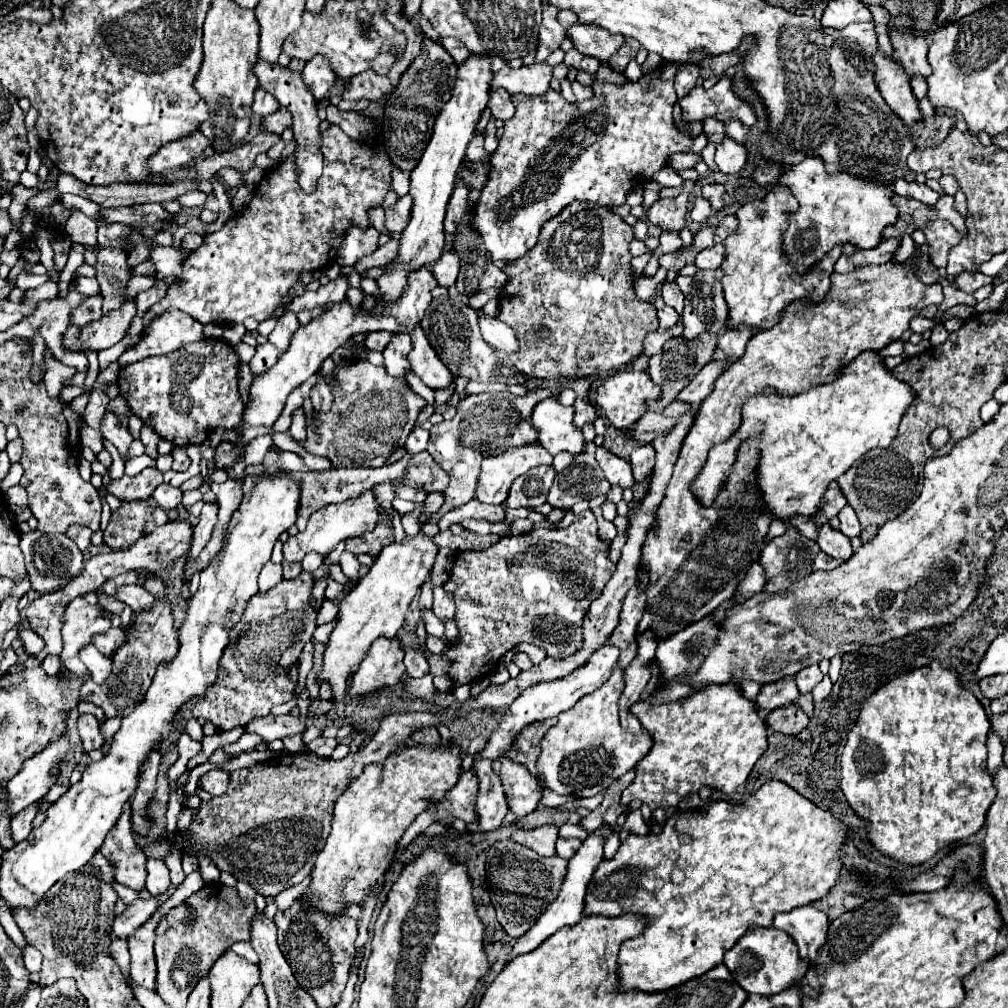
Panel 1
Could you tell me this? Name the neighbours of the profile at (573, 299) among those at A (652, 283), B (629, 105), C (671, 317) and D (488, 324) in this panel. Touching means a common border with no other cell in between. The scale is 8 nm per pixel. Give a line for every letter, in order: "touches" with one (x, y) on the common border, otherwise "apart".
A: touches (637, 294)
B: touches (555, 217)
C: touches (657, 319)
D: touches (513, 334)

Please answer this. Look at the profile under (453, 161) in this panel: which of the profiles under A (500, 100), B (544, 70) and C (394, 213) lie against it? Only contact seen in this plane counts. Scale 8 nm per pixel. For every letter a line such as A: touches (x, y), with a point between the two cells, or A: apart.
A: touches (488, 99)
B: touches (491, 81)
C: touches (410, 214)

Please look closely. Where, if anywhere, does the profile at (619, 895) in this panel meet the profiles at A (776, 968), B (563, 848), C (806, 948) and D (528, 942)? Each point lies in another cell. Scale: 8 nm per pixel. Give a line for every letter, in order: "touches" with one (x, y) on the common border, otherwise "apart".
A: touches (740, 937)
B: apart
C: touches (788, 911)
D: touches (587, 885)

